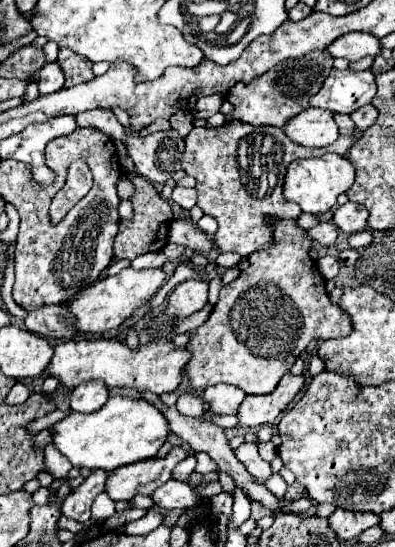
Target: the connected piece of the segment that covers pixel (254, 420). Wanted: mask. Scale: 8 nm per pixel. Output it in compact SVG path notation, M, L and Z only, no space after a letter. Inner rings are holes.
M285 374L279 386L267 396L247 396L243 406L239 408L239 424L245 428L271 426L275 418L293 402L293 398L303 390L303 376Z

